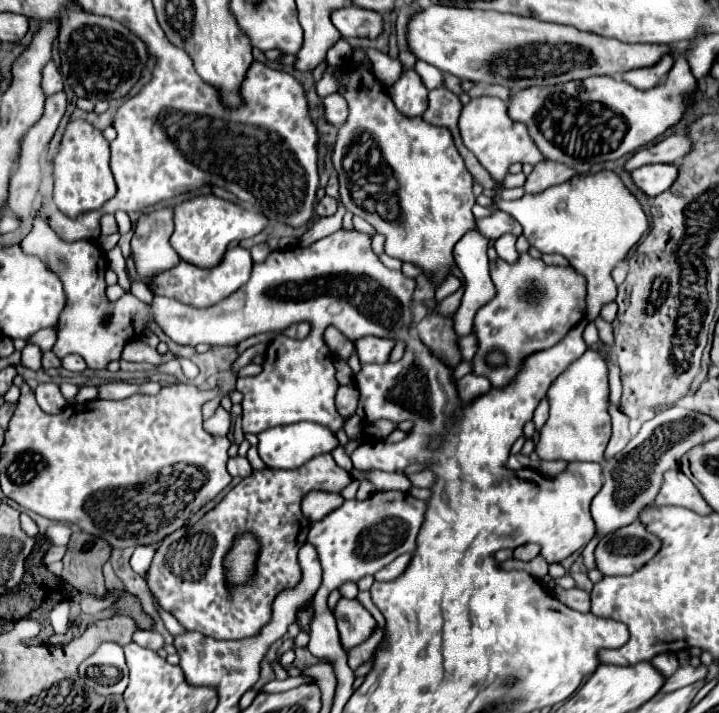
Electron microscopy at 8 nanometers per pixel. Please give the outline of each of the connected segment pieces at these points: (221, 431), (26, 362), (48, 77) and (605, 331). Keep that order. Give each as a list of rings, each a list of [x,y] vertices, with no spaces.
[[[217,408],[217,412],[209,420],[205,420],[203,424],[205,424],[207,432],[217,434],[217,436],[225,436],[229,432],[229,428],[231,428],[231,416],[223,408]]]
[[[27,344],[23,354],[23,366],[31,368],[31,370],[39,370],[41,368],[41,350],[37,344]]]
[[[47,62],[45,68],[43,68],[43,80],[41,80],[41,88],[43,88],[43,94],[45,98],[57,94],[63,90],[63,80],[61,80],[61,74],[57,72],[55,64],[53,62]]]
[[[597,316],[597,318],[595,318],[595,326],[597,326],[597,330],[599,330],[599,338],[601,338],[601,342],[605,342],[605,344],[613,344],[611,324],[605,322],[601,316]]]

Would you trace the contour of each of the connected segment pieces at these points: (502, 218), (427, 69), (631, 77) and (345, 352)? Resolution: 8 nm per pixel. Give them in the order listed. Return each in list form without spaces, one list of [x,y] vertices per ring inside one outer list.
[[[495,212],[487,218],[481,218],[477,220],[477,226],[479,230],[489,238],[489,240],[497,240],[501,238],[503,234],[513,234],[513,236],[521,236],[523,230],[521,226],[517,224],[517,220],[513,220],[509,214],[505,212]]]
[[[417,60],[417,64],[415,64],[415,72],[421,76],[423,84],[425,84],[429,90],[443,86],[443,76],[439,76],[441,72],[439,72],[435,66],[425,64],[423,60]]]
[[[665,56],[665,60],[661,60],[661,64],[655,64],[653,68],[641,68],[641,70],[633,70],[633,72],[625,72],[623,80],[633,84],[639,90],[651,90],[663,80],[663,76],[671,70],[671,66],[673,66],[673,58]]]
[[[329,326],[327,330],[325,330],[325,344],[329,346],[329,350],[335,354],[335,356],[339,356],[341,360],[349,360],[351,358],[351,354],[355,352],[355,344],[347,338],[347,336],[343,336],[337,328],[333,328],[333,326]]]

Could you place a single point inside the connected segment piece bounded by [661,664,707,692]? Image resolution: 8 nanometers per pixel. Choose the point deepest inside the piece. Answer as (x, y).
(688, 674)

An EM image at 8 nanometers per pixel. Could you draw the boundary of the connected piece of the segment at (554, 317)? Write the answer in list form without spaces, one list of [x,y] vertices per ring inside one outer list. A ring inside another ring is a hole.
[[[521,254],[515,264],[491,262],[491,278],[497,296],[475,316],[479,350],[473,358],[473,372],[489,376],[493,386],[505,386],[517,374],[525,356],[551,348],[585,316],[585,278],[573,268],[549,266],[529,254]],[[495,350],[505,354],[505,364],[489,364],[487,356]]]

